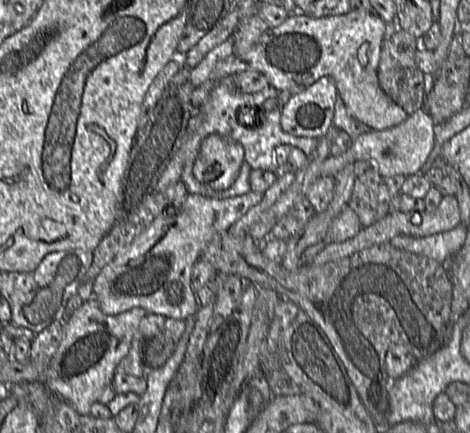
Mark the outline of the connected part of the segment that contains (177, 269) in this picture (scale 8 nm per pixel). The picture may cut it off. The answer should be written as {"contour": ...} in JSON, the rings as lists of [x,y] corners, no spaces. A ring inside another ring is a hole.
{"contour":[[[250,191],[246,194],[218,199],[188,193],[176,214],[163,212],[157,216],[151,225],[136,237],[128,248],[119,253],[108,263],[93,281],[93,298],[107,315],[117,315],[132,308],[143,308],[148,314],[160,314],[167,318],[185,320],[195,316],[199,310],[195,291],[192,288],[192,269],[202,250],[216,233],[227,231],[246,212],[258,204],[263,193]]]}

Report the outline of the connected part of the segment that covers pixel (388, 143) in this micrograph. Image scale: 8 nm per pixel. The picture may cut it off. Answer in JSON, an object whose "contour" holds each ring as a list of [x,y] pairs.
{"contour":[[[424,109],[415,111],[402,123],[384,130],[371,130],[360,135],[343,154],[329,156],[321,165],[320,176],[335,176],[347,164],[359,160],[375,161],[383,176],[419,173],[435,145],[435,123]]]}

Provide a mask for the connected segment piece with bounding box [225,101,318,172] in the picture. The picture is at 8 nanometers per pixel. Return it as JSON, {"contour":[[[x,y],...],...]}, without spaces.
{"contour":[[[264,101],[258,102],[256,104],[251,104],[247,107],[254,107],[255,113],[252,115],[254,120],[259,120],[257,124],[253,126],[242,125],[239,119],[236,118],[235,122],[231,122],[230,133],[225,137],[229,137],[236,142],[239,142],[244,148],[244,162],[246,162],[253,170],[270,170],[273,172],[278,171],[281,167],[278,165],[275,159],[274,150],[277,146],[287,144],[292,147],[298,147],[301,149],[308,157],[316,149],[318,139],[310,137],[299,137],[291,135],[285,132],[281,127],[281,108],[275,108],[272,111],[264,111],[262,108]]]}

